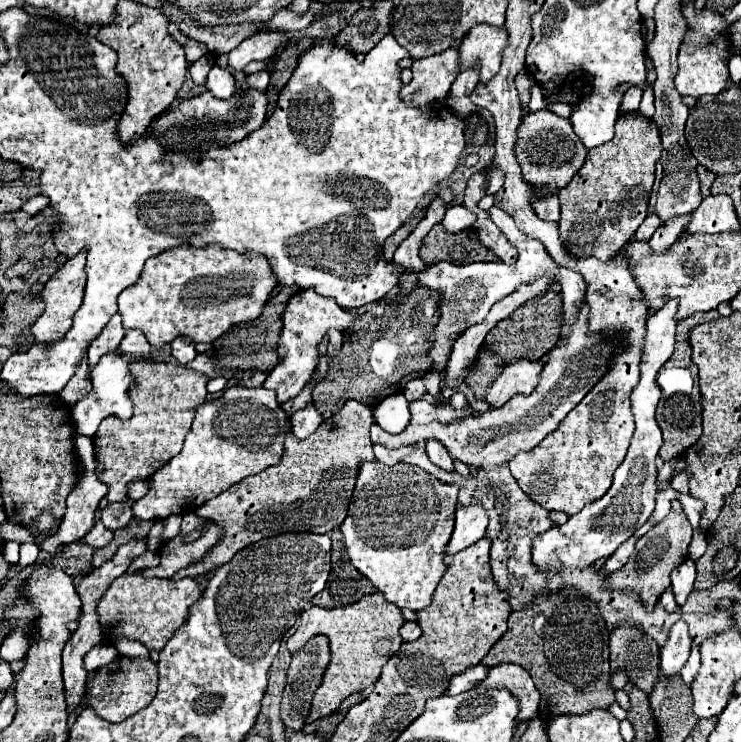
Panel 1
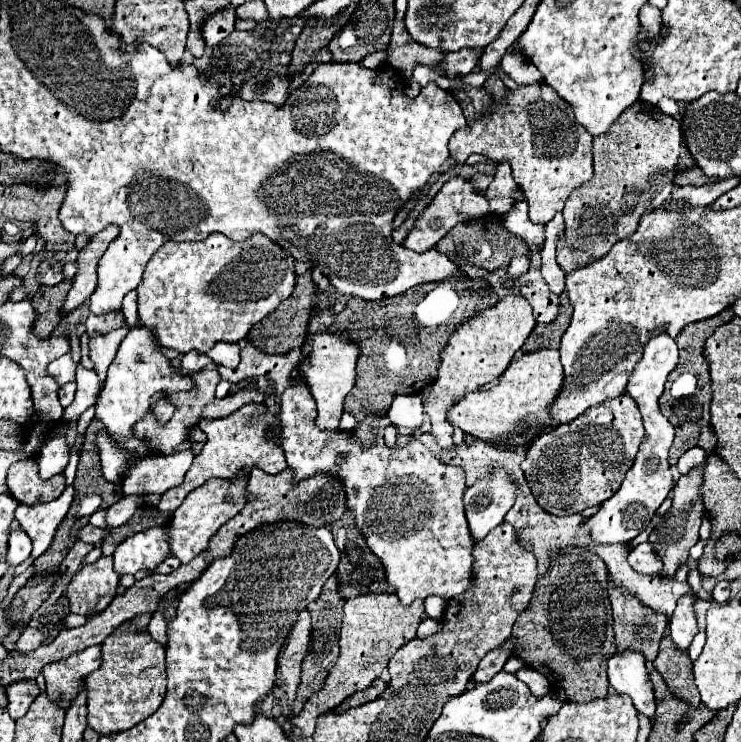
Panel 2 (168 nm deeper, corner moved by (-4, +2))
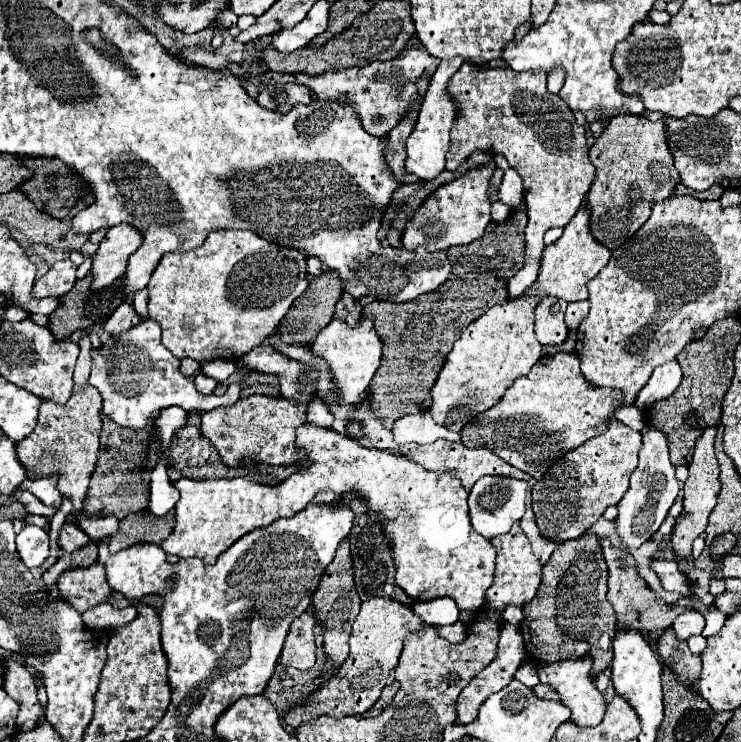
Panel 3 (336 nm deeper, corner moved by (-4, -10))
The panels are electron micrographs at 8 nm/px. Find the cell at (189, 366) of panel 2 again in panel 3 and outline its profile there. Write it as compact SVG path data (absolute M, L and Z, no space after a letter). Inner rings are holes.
M199 372L199 374L193 378L193 384L197 386L197 390L199 390L201 394L211 394L211 392L213 392L213 388L217 386L217 382L215 382L213 378L205 376L203 372Z

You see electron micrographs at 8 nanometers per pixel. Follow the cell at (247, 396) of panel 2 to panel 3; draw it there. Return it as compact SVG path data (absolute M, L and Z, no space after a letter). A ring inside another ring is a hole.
M247 396L237 400L231 408L217 408L201 416L201 432L215 444L221 460L227 466L237 466L243 458L263 464L289 466L303 458L295 448L295 428L305 422L305 404L295 404L285 398Z

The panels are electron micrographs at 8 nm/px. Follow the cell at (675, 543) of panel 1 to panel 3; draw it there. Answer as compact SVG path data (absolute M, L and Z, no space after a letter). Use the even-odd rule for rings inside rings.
M707 428L703 432L701 440L697 440L697 444L695 444L693 460L689 464L689 478L687 478L685 488L683 488L683 492L685 492L685 496L683 496L683 512L675 522L671 542L669 542L675 556L679 556L679 558L689 558L691 556L691 544L701 532L705 532L707 518L709 518L709 514L711 514L711 510L715 508L715 502L717 502L717 494L719 494L721 484L719 484L719 464L717 464L715 448L713 448L715 434L717 434L715 428Z

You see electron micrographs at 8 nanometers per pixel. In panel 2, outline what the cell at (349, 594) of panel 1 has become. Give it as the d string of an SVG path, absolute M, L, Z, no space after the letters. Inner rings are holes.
M347 510L341 516L341 520L331 524L331 532L333 532L335 544L341 552L337 576L341 580L341 596L345 596L345 600L359 596L359 594L371 594L371 592L395 592L395 588L385 580L385 568L383 568L381 560L367 548L363 534L355 528L355 514L351 510Z

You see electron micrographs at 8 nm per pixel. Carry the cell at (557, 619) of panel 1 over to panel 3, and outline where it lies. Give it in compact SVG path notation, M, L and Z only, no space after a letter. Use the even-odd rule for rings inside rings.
M593 534L581 536L577 540L563 542L543 566L541 586L535 598L523 606L523 620L519 624L523 638L527 640L527 654L539 654L539 662L553 664L563 660L577 660L591 656L591 676L597 678L613 660L613 636L615 636L615 612L607 600L607 564L601 554L601 544Z

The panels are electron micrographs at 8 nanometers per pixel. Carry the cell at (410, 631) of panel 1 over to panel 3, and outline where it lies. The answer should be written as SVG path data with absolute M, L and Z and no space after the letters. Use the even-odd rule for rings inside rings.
M455 622L451 626L441 626L441 628L437 628L437 634L443 636L445 640L457 644L457 642L465 640L465 624L463 622Z

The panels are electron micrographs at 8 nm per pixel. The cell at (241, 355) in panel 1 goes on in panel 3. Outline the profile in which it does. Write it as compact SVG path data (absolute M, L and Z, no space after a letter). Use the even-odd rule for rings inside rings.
M323 272L319 278L311 278L307 290L291 304L289 312L285 314L285 318L281 320L281 324L277 326L277 338L285 344L303 344L303 346L311 346L313 340L317 338L317 334L321 332L321 328L325 328L331 318L333 318L333 310L335 310L335 302L341 298L343 294L343 282L337 276L337 272Z

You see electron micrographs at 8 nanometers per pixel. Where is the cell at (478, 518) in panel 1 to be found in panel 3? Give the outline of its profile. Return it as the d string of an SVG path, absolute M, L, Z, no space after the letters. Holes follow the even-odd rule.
M505 476L479 478L469 492L469 514L471 514L471 524L475 532L479 532L487 540L509 532L509 528L515 522L519 522L525 512L525 492L527 492L525 480L513 480Z

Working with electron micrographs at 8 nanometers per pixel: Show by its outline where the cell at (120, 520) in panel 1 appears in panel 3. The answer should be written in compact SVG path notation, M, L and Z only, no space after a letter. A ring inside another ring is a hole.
M83 336L79 340L79 348L81 348L81 354L75 366L75 376L73 376L75 388L73 388L71 400L67 400L65 404L55 404L49 400L41 402L37 428L25 440L21 440L21 444L17 444L17 456L27 470L27 476L33 480L41 476L49 476L49 474L59 474L59 492L73 500L73 510L77 514L81 530L93 540L103 540L103 538L111 538L113 534L117 534L119 520L115 516L103 516L103 518L81 516L81 504L83 504L89 478L93 474L97 452L99 452L101 394L97 392L97 388L87 384L89 370L93 364L89 336Z

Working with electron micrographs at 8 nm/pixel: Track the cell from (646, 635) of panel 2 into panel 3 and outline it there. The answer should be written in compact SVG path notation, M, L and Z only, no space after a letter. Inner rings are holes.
M607 540L601 542L601 548L603 548L603 556L605 556L605 562L607 562L607 568L609 568L607 600L613 604L613 610L615 610L615 616L617 616L617 626L629 624L629 628L637 628L637 632L641 632L641 636L645 636L645 640L649 640L649 644L655 646L655 642L661 638L665 628L669 628L681 612L687 612L687 610L693 610L693 608L665 606L665 604L657 602L653 592L647 588L645 580L637 574L635 562L629 556L629 552L611 548L611 544Z

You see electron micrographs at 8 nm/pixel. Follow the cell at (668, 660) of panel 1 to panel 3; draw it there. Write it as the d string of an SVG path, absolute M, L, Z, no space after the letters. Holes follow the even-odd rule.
M697 610L685 612L685 614L677 616L677 620L673 622L673 630L679 640L687 640L693 634L701 634L703 626L705 626L705 618Z

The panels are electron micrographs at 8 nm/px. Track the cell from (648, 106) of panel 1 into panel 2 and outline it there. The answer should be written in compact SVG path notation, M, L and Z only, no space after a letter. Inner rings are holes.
M645 4L639 12L639 20L645 28L649 28L649 40L651 40L651 46L655 44L655 36L659 34L659 28L661 28L661 12L649 4Z

